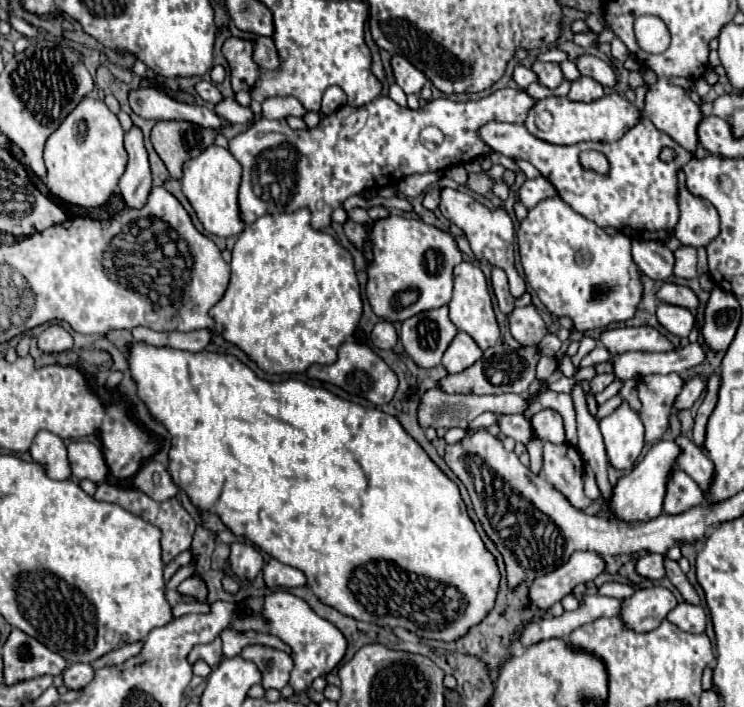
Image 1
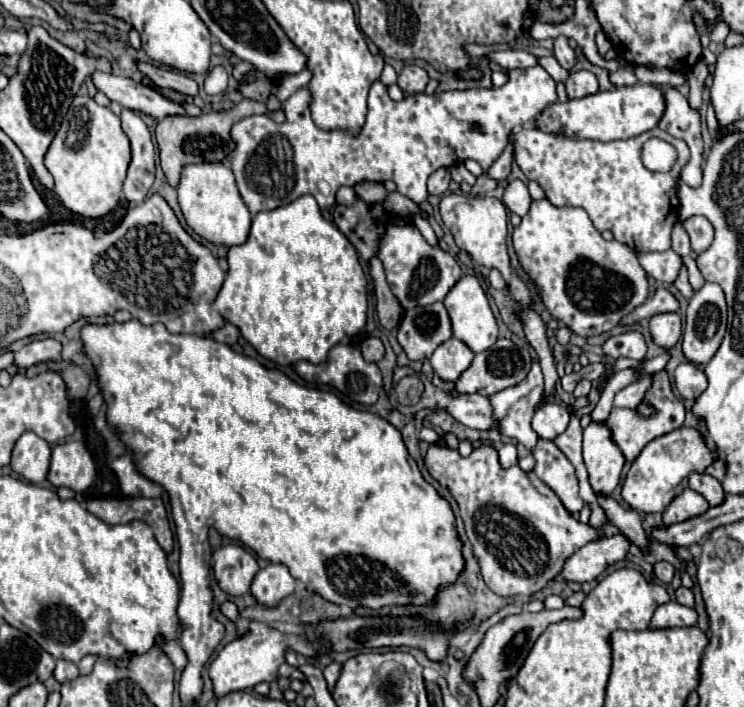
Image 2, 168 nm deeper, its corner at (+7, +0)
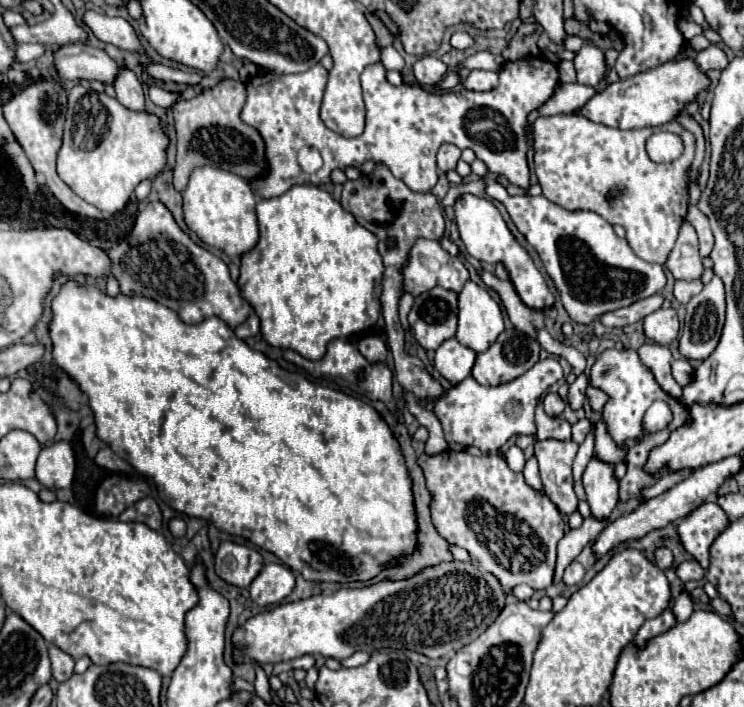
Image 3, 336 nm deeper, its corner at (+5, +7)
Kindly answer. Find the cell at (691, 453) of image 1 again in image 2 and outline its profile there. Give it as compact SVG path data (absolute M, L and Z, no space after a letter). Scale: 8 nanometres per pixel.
M694 473L694 475L690 475L688 485L690 485L690 489L698 491L710 505L718 505L724 499L724 489L722 489L720 481L716 477L712 477L712 475Z

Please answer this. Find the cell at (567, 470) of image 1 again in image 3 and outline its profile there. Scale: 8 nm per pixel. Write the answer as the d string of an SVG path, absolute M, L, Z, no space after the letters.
M538 440L534 452L546 496L556 504L560 514L570 516L578 508L578 498L572 490L572 462L578 444L574 440Z

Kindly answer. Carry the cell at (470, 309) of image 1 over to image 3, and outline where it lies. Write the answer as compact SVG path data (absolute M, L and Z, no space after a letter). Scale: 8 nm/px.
M468 280L460 292L456 340L476 354L488 350L504 330L502 310L476 282Z

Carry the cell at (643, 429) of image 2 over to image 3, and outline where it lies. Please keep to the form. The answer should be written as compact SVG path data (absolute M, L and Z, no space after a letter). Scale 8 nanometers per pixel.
M600 420L596 422L596 430L594 430L594 456L596 456L598 460L604 460L606 464L618 464L618 462L624 462L626 448L628 448L628 444L626 444L624 448L618 448L618 446L614 444L614 440L610 438L608 430L606 430L606 424L604 424L604 422L600 422Z

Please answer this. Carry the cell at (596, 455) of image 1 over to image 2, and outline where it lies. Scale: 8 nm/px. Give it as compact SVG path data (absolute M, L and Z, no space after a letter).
M596 495L598 497L598 505L604 509L606 517L626 535L626 539L630 539L634 545L646 549L650 545L642 525L640 525L640 515L636 511L632 511L630 507L622 507L614 497L610 495Z

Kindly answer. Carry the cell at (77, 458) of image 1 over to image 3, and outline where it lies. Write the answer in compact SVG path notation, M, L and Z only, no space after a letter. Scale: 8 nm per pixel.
M68 442L44 446L36 462L36 480L46 488L68 488L74 480L74 452Z

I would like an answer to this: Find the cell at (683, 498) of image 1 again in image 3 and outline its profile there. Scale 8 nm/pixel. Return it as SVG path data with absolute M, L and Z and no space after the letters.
M716 502L702 504L688 518L682 518L678 522L682 544L700 562L702 568L708 568L710 564L712 540L716 540L716 536L720 536L720 532L724 532L728 524L728 514Z

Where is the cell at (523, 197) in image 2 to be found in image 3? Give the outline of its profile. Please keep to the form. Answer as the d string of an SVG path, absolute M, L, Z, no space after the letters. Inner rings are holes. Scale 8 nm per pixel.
M544 56L506 62L498 88L490 92L460 88L446 94L430 94L418 86L392 86L386 80L384 66L372 64L362 72L366 128L356 138L344 138L332 132L320 118L320 104L326 88L326 70L322 64L288 76L278 76L274 72L252 76L246 82L248 100L242 110L242 120L262 134L270 170L266 178L254 180L250 186L260 196L274 198L298 182L314 186L324 184L330 180L334 168L360 168L366 160L374 160L384 162L392 174L414 192L428 192L436 184L436 152L440 144L450 142L474 150L488 172L506 176L512 184L528 188L530 168L526 156L534 142L532 132L528 132L528 116L554 94L558 84L558 68L554 62L546 62ZM304 146L320 150L324 158L324 166L308 176L308 180L300 178L302 170L296 160L298 150Z

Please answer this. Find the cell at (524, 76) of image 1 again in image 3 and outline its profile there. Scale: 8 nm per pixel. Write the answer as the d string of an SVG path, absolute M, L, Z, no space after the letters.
M472 70L470 76L462 82L466 90L474 92L486 92L498 86L498 72L486 72L486 70Z

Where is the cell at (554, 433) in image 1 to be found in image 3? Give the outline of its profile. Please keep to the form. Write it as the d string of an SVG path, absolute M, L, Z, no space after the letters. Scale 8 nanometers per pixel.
M548 392L548 394L544 396L542 406L544 406L544 412L546 412L548 416L560 416L562 410L566 408L564 400L562 400L558 394L554 394L554 392Z

